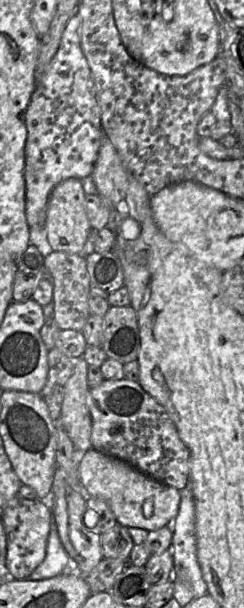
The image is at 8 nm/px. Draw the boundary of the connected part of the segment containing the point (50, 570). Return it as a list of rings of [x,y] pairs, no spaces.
[[[52,515],[52,525],[47,539],[45,558],[27,579],[44,580],[58,576],[63,572],[77,571],[69,570],[69,557],[60,541]]]

